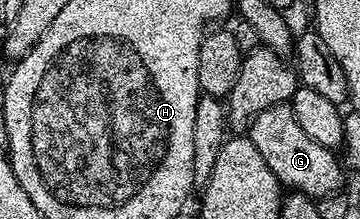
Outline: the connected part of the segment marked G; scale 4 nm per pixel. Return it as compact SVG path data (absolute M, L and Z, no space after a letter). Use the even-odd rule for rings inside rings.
M288 103L260 111L248 126L248 136L256 143L256 151L260 151L264 163L272 167L272 175L276 175L279 185L287 190L317 199L343 188L344 165L339 154L328 147L320 147L316 139L308 139L300 123L296 123L296 115Z

